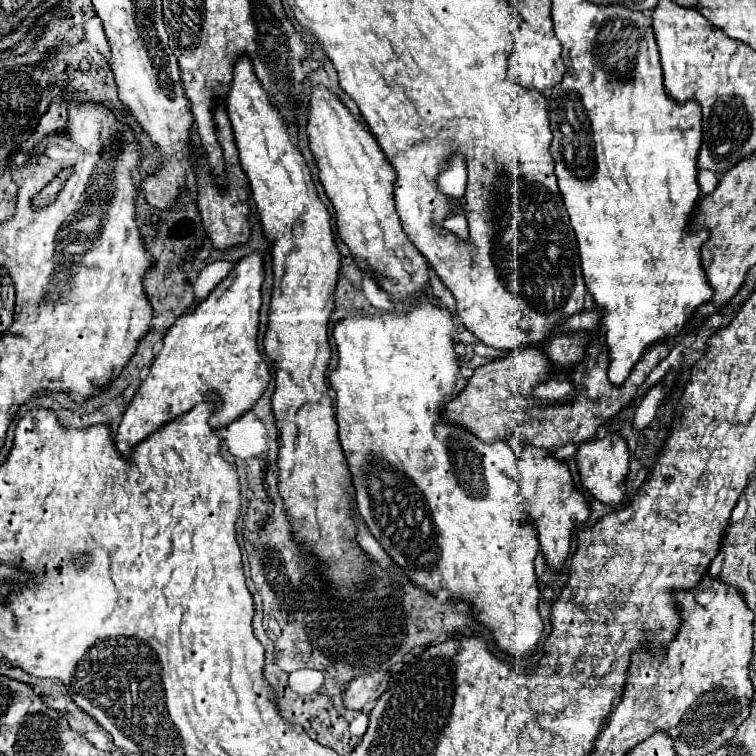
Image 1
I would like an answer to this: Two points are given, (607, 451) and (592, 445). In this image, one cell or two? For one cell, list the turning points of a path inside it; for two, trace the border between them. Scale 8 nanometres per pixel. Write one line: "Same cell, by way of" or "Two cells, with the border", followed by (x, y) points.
Same cell, by way of (600, 452)

